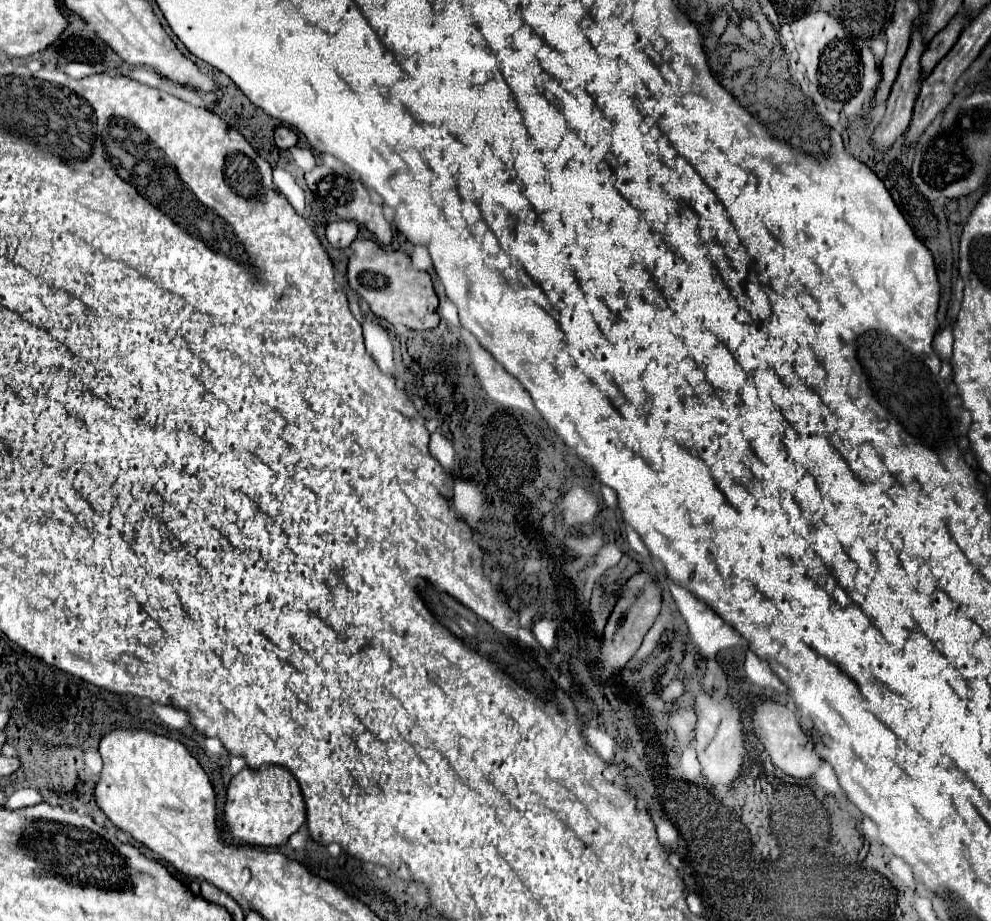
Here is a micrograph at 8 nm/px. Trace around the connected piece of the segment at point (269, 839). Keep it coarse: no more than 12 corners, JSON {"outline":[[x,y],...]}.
{"outline":[[245,766],[227,788],[229,842],[285,844],[305,822],[295,776]]}

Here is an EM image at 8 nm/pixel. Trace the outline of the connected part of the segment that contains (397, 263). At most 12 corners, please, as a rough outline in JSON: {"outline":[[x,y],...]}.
{"outline":[[355,240],[347,280],[369,310],[411,330],[439,324],[411,258]]}

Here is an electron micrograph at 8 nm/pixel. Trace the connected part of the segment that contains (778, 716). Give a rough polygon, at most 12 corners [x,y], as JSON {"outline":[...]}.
{"outline":[[755,700],[753,730],[775,766],[809,778],[823,764],[799,718]]}

